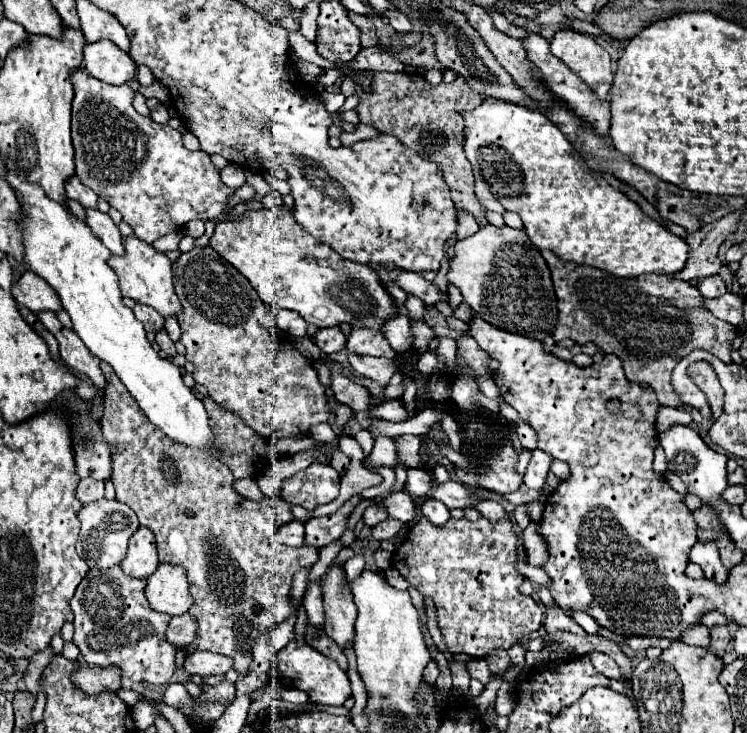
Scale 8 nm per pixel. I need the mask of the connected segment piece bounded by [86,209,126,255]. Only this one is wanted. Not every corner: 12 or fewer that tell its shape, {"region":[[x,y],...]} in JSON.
{"region":[[86,209],[86,225],[114,253],[124,239],[110,215]]}

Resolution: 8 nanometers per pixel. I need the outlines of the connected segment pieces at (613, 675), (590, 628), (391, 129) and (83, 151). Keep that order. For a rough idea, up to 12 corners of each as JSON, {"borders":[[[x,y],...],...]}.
{"borders":[[[590,651],[586,657],[608,679],[624,681],[616,661],[600,651]],[[582,611],[574,613],[574,621],[578,621],[586,633],[598,635],[600,625]],[[346,75],[360,123],[398,137],[442,171],[456,209],[480,229],[460,109],[482,103],[462,77]],[[74,69],[76,177],[154,243],[230,219],[208,153]]]}

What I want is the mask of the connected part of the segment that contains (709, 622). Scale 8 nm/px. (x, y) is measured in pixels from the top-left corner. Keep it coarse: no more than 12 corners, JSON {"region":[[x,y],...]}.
{"region":[[710,611],[700,623],[708,629],[726,625],[726,617],[718,611]]}

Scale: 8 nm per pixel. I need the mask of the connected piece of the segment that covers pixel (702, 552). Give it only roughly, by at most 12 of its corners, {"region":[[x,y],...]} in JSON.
{"region":[[698,541],[690,561],[698,563],[712,581],[722,583],[728,569],[720,563],[714,541]]}

